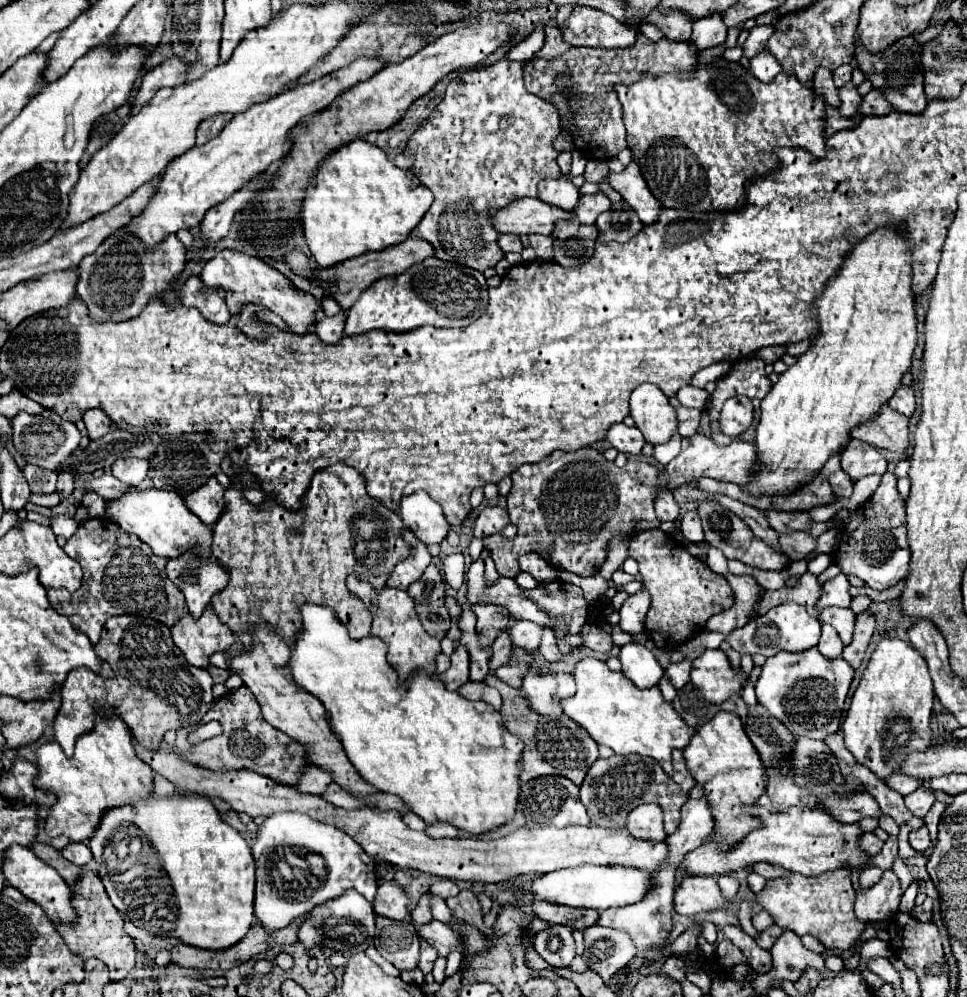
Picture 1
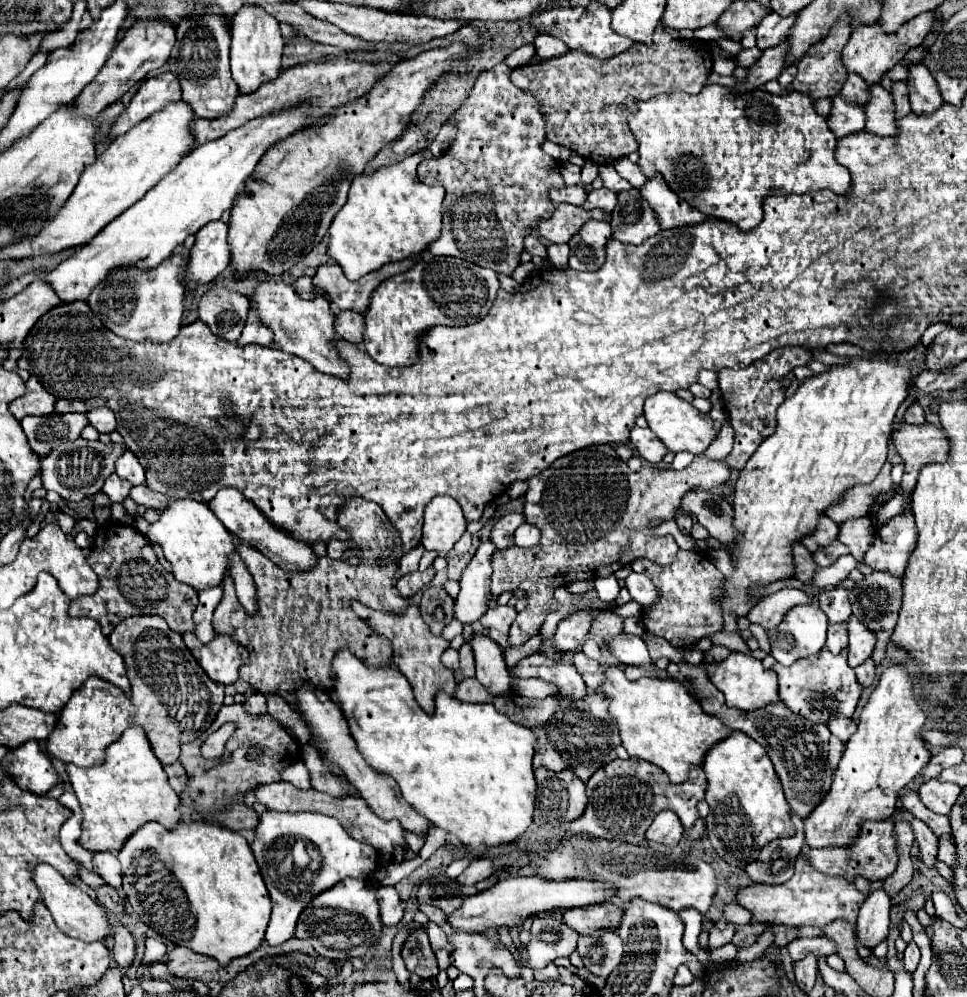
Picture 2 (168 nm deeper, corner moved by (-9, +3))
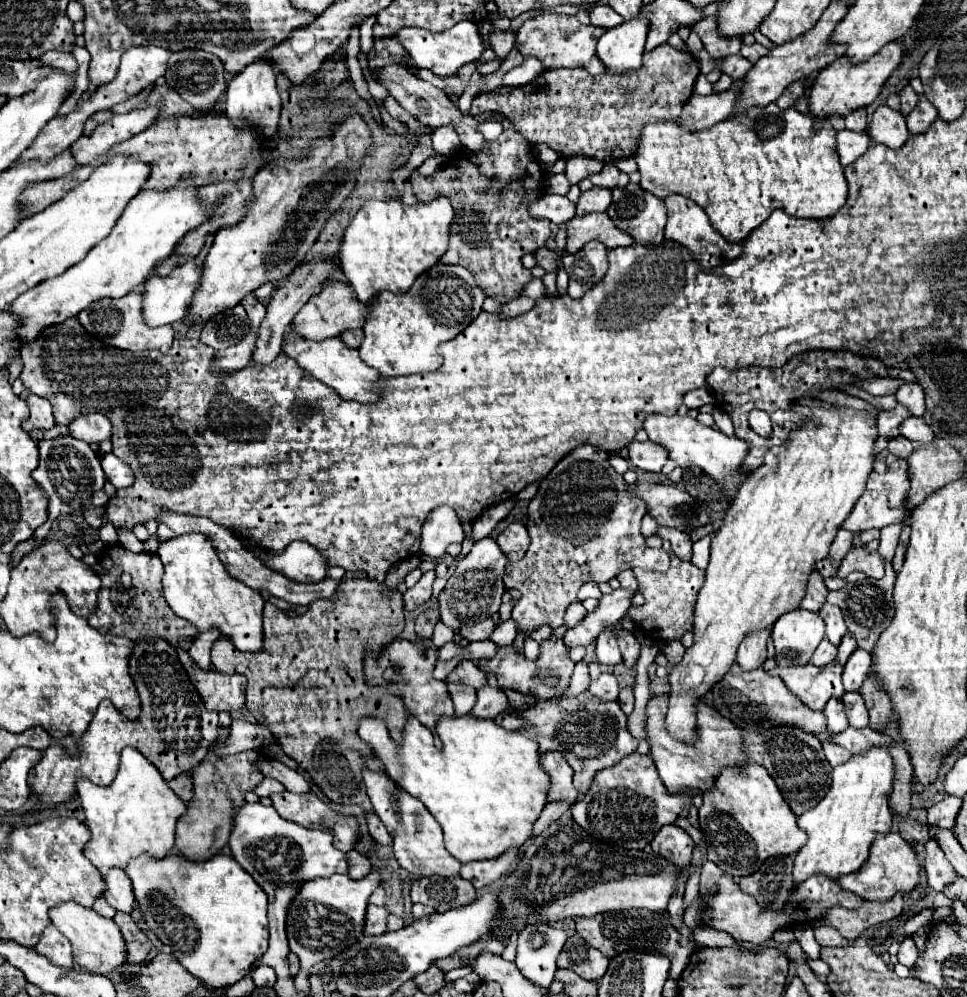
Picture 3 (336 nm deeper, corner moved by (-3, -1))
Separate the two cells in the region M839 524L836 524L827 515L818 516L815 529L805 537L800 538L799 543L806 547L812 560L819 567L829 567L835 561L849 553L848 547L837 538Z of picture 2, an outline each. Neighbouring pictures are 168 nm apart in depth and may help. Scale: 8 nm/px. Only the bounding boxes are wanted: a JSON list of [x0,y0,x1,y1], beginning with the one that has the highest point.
[[799,515,839,554],[812,538,849,567]]

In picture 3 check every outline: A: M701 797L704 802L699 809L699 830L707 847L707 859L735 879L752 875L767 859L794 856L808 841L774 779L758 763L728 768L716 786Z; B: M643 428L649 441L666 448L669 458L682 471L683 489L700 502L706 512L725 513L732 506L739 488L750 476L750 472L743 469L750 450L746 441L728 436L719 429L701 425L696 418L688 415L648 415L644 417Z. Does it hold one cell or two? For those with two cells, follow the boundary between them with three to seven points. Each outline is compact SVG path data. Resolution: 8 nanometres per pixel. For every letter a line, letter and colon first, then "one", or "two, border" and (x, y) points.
A: one
B: one

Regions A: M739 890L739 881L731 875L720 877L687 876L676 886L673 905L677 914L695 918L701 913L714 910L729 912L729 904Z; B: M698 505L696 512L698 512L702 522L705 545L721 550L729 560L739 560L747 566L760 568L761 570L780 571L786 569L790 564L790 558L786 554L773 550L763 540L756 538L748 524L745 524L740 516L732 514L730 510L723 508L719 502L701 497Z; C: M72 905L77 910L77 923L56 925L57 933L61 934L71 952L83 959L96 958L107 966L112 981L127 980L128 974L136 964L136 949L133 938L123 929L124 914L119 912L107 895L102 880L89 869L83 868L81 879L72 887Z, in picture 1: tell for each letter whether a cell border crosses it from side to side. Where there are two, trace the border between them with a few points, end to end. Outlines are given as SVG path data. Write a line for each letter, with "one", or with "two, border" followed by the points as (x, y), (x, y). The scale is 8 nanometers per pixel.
A: two, border (717, 878), (715, 881), (720, 894), (724, 898), (732, 899)
B: one
C: one

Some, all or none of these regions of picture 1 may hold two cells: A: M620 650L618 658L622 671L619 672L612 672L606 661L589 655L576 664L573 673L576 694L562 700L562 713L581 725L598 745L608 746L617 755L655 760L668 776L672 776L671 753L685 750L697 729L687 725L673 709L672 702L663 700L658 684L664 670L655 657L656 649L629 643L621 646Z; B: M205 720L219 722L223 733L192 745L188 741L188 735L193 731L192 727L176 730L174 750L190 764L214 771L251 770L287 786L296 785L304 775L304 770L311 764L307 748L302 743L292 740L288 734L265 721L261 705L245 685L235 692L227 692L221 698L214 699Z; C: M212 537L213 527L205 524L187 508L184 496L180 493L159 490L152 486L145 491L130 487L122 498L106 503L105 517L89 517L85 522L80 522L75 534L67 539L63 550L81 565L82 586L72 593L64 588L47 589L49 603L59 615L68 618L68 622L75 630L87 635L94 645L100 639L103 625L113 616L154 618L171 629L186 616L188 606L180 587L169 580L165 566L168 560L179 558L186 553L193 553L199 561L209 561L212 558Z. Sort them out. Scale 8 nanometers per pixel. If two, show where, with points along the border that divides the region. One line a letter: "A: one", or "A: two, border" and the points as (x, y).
A: two, border (621, 672), (640, 688), (652, 685), (657, 686)
B: one
C: two, border (105, 517), (110, 521), (114, 521), (125, 532), (136, 535), (156, 555), (168, 559)

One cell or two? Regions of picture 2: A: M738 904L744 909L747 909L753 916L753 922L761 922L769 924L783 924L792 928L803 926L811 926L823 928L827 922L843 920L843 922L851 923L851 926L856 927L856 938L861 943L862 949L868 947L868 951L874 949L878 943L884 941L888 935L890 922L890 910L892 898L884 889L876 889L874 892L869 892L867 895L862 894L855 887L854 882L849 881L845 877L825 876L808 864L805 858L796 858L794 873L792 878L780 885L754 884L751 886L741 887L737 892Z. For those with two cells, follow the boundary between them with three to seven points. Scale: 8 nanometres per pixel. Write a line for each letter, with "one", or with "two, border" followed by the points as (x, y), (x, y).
A: two, border (869, 893), (858, 909), (856, 926)

